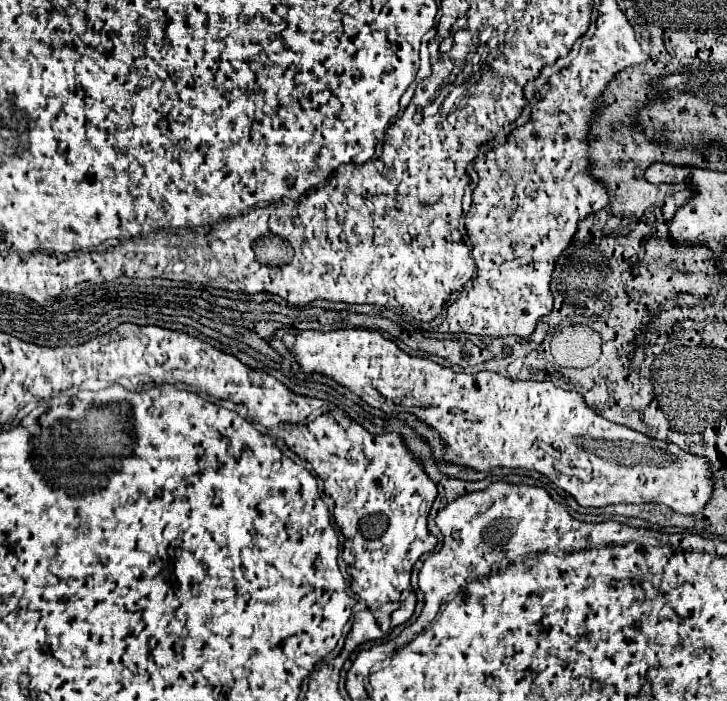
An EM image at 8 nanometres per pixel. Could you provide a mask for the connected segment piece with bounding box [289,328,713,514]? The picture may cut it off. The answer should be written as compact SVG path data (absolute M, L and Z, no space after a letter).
M343 328L333 332L303 330L289 346L305 374L323 374L343 388L355 392L365 404L389 414L411 412L429 424L445 442L445 462L489 472L491 468L535 470L571 494L583 508L603 508L609 504L643 504L657 502L681 514L695 514L705 508L711 498L709 464L691 452L683 452L675 444L657 442L627 426L613 424L595 414L577 392L557 388L553 382L519 382L497 372L483 370L479 374L453 372L427 358L413 358L385 340L377 330Z

